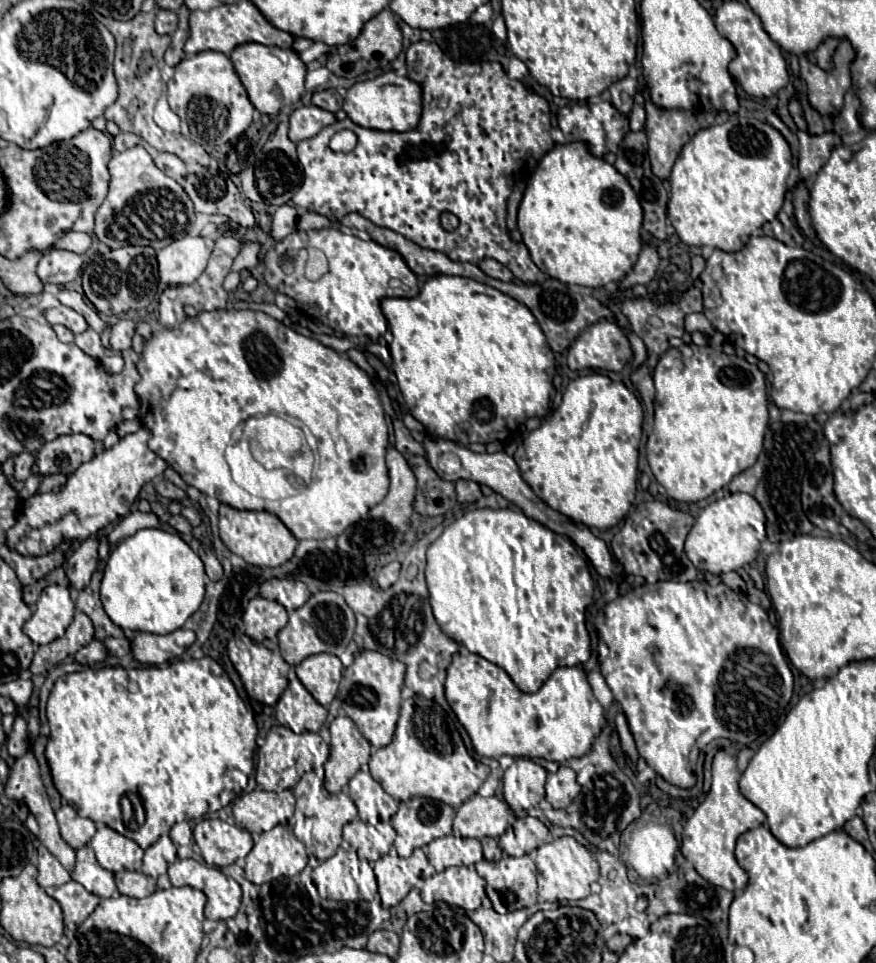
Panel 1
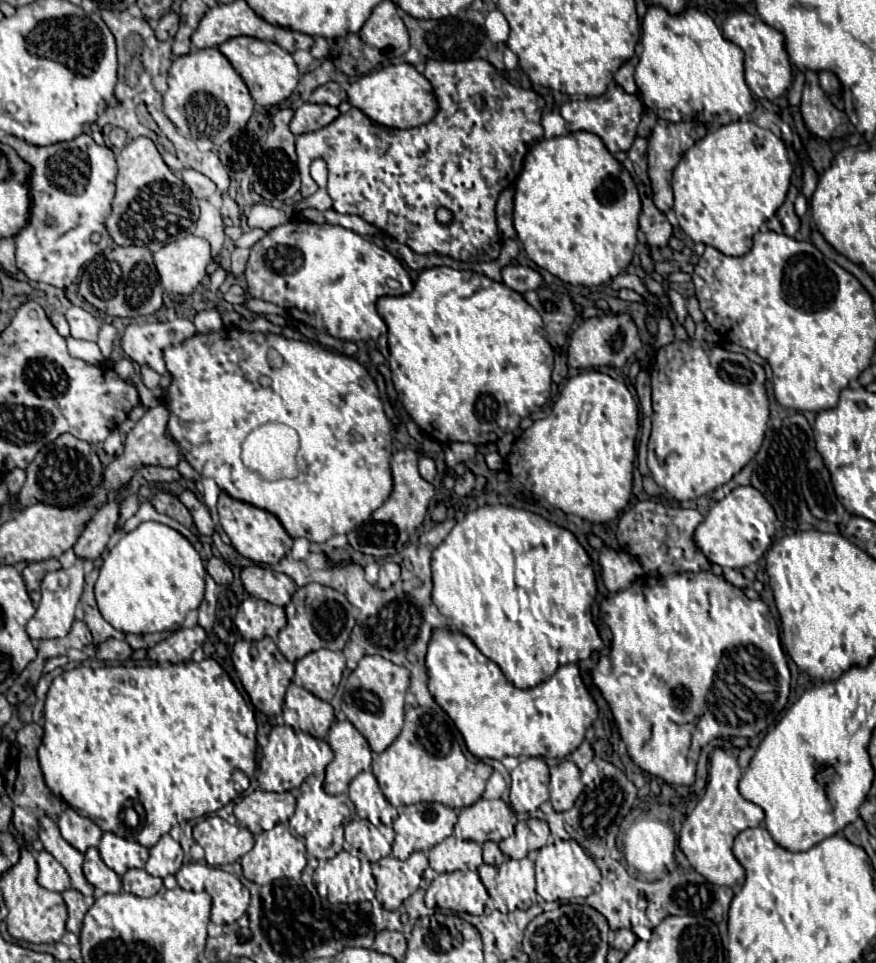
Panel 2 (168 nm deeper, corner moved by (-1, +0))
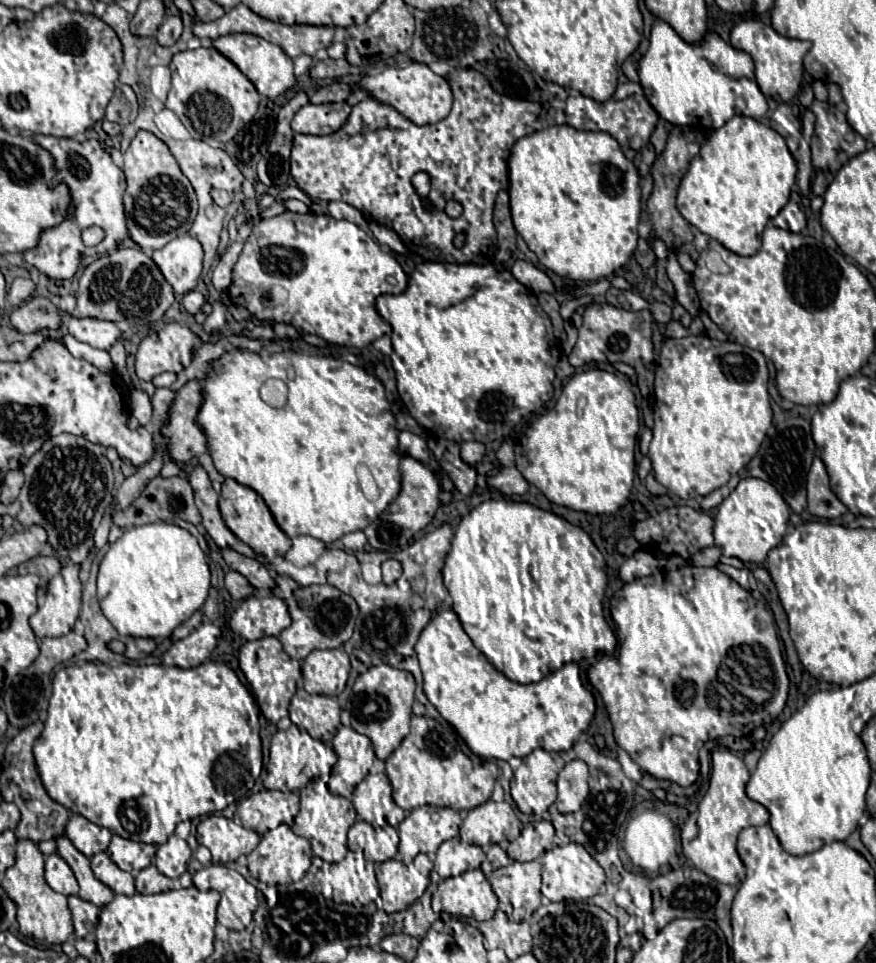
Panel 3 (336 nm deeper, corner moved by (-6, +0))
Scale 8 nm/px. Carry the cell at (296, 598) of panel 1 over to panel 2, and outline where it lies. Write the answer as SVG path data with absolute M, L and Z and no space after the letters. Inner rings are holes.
M252 565L242 569L242 583L250 595L282 607L290 603L296 591L296 583L288 575L272 571L270 567Z

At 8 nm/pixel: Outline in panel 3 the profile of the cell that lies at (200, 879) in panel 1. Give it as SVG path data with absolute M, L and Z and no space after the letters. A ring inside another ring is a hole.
M209 865L197 871L192 877L193 884L200 891L215 890L221 893L217 909L217 921L233 931L243 931L259 907L257 889L245 881L235 869L226 865Z

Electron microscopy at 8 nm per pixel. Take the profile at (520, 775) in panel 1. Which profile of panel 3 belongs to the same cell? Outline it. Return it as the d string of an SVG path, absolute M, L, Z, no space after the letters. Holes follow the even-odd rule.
M535 749L523 759L511 777L511 795L521 813L541 817L555 803L557 773L553 757L543 749Z

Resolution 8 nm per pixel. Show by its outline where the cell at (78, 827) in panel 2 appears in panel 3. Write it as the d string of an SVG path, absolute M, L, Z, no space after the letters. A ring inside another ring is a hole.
M71 815L65 835L85 857L91 857L91 855L107 849L113 833L109 829L105 829L103 843L101 843L101 827L99 825L87 821L83 815Z

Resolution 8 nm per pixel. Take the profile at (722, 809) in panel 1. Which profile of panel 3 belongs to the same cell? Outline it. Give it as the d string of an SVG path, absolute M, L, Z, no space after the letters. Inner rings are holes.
M717 749L713 753L709 789L703 795L697 813L691 813L685 827L681 829L683 855L689 857L699 871L727 885L737 885L745 879L745 865L735 851L735 841L739 831L743 827L751 827L751 825L757 827L769 821L769 811L761 803L751 801L745 795L747 781L749 781L749 771L743 759L731 753L729 749Z

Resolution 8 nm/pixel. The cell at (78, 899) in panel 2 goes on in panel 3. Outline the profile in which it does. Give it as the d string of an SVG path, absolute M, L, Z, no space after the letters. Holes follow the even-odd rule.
M69 897L69 909L73 917L73 927L75 927L75 937L85 939L95 933L95 927L99 923L99 907L93 903L87 903L79 897Z

